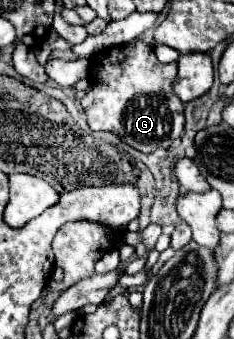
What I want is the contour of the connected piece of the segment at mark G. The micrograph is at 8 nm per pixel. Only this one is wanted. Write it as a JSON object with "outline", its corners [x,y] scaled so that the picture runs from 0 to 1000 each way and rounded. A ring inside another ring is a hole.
{"outline":[[[560,121],[560,127],[500,133],[500,139],[474,139],[457,150],[397,162],[389,204],[397,204],[406,239],[380,257],[380,268],[363,274],[346,310],[355,310],[363,345],[372,345],[372,369],[397,386],[483,386],[543,428],[560,428],[611,451],[654,451],[679,434],[714,440],[774,398],[782,363],[791,363],[791,345],[782,345],[791,310],[739,268],[739,239],[756,227],[756,186],[688,186],[628,133],[594,133],[585,121]],[[551,139],[568,150],[534,156]]]}

